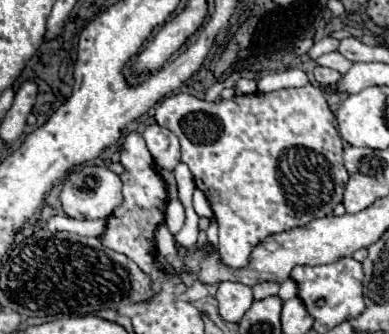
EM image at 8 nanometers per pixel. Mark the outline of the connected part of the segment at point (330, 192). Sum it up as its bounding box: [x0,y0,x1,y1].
[155,84,349,268]

